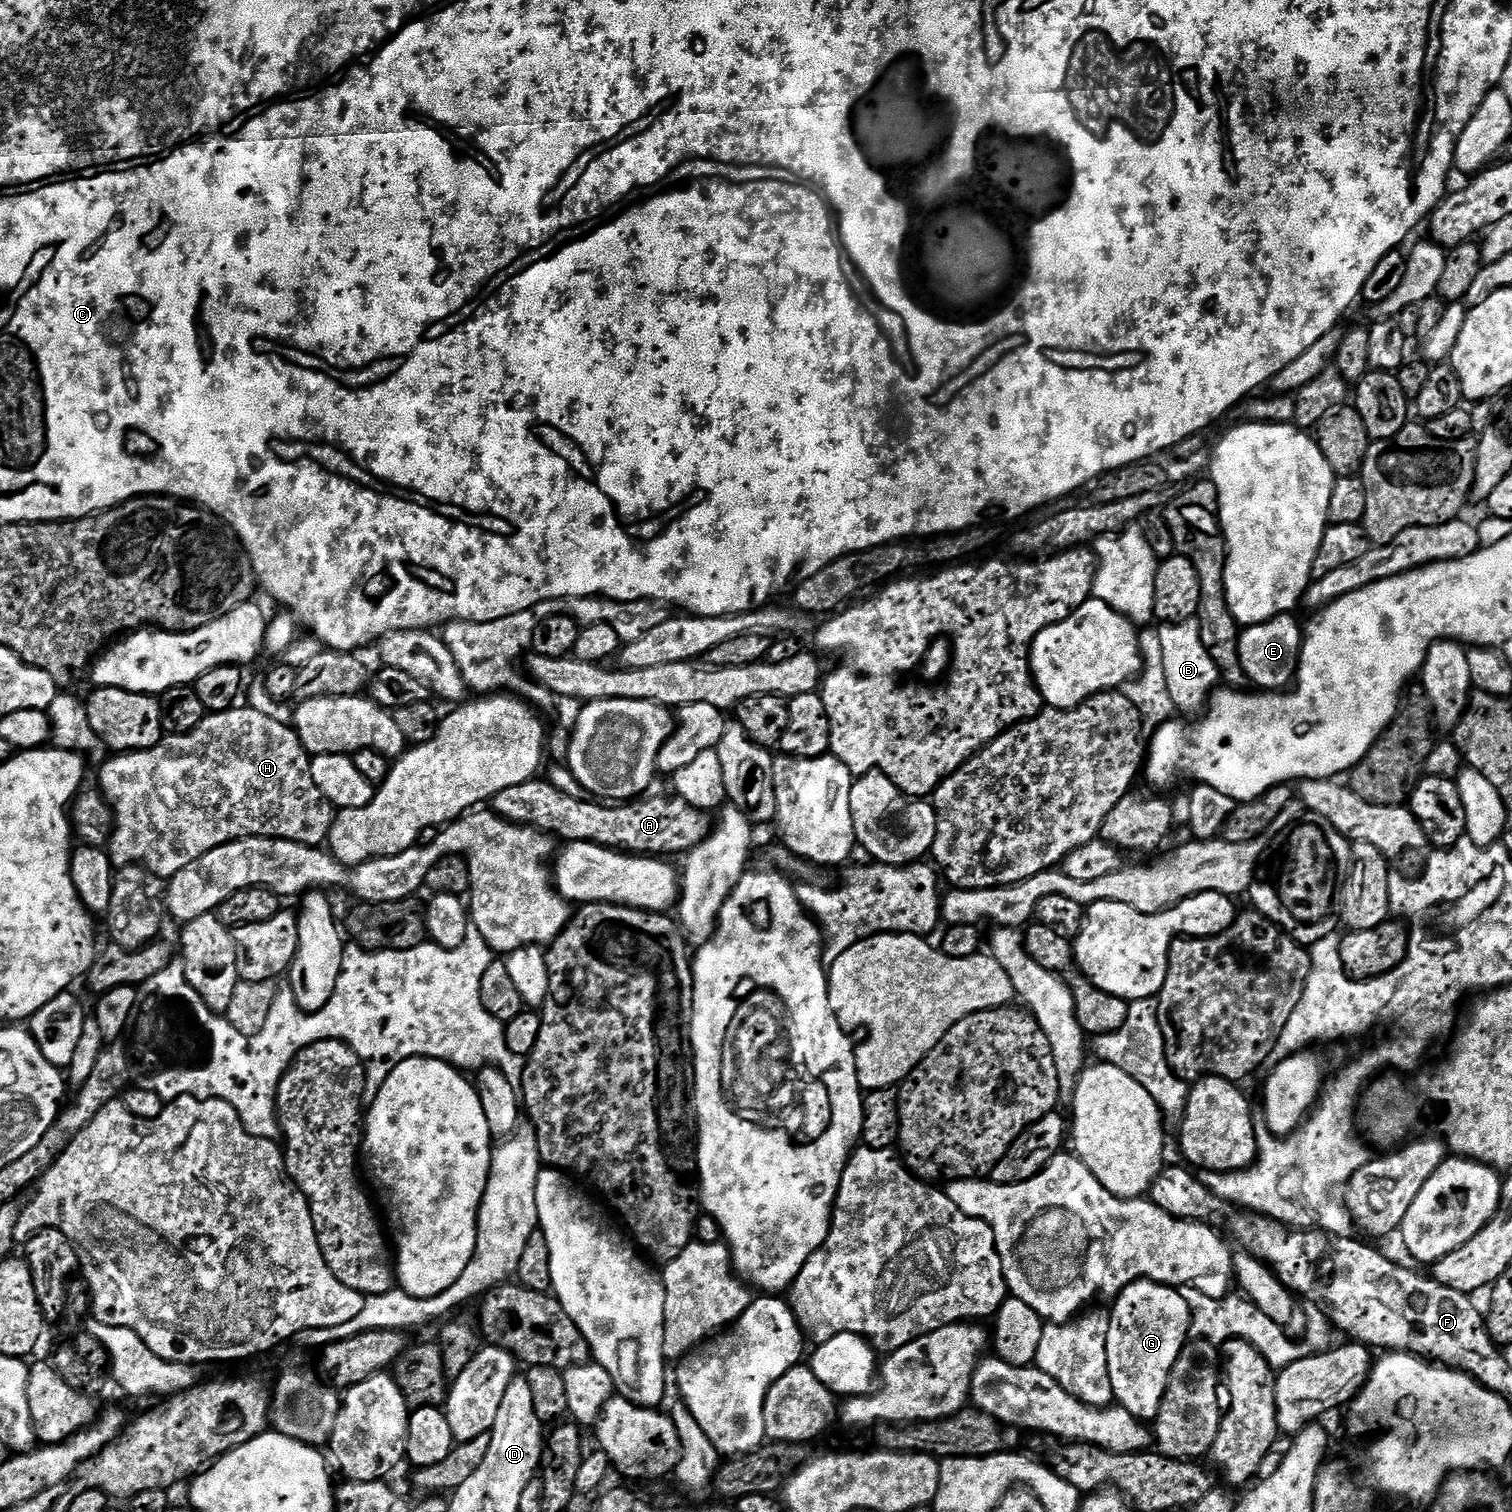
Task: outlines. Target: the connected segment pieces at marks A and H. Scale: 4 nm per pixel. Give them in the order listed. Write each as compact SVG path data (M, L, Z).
M533 778L518 786L506 786L506 790L492 797L491 811L510 824L538 828L555 837L561 836L564 842L589 840L592 844L601 844L603 848L615 848L629 854L687 854L698 847L710 831L709 813L679 798L667 800L664 796L649 795L631 802L612 803L597 802L592 798L579 800L563 792L558 785L540 779Z
M227 708L225 712L213 712L205 715L198 726L194 726L189 732L177 732L168 734L161 739L159 744L152 748L141 748L139 752L121 752L109 755L103 764L99 765L100 781L98 787L107 798L109 806L112 807L112 837L108 839L108 857L112 859L113 865L117 869L125 868L131 864L138 864L141 868L147 868L153 877L171 878L178 874L201 858L215 847L230 843L232 840L244 839L247 836L271 836L278 840L293 840L299 844L311 844L320 846L327 841L332 821L334 819L334 809L332 804L324 797L322 790L318 790L318 782L314 782L312 773L312 756L304 749L302 742L296 736L291 727L288 728L280 720L275 720L272 716L267 716L264 712L259 712L256 708Z

